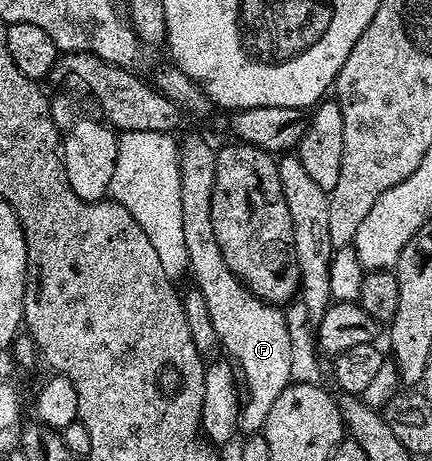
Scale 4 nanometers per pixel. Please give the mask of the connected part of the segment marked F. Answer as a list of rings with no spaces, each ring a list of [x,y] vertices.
[[[191,134],[182,139],[179,148],[179,171],[181,172],[181,228],[185,228],[185,248],[190,277],[195,277],[194,289],[205,296],[205,308],[209,308],[209,320],[213,320],[213,332],[220,347],[227,349],[226,357],[233,363],[241,383],[241,405],[239,407],[239,430],[244,435],[260,433],[269,416],[269,408],[277,401],[277,396],[291,385],[291,341],[287,327],[286,313],[278,305],[261,300],[225,264],[217,236],[213,236],[213,184],[215,183],[216,151],[203,138]]]

